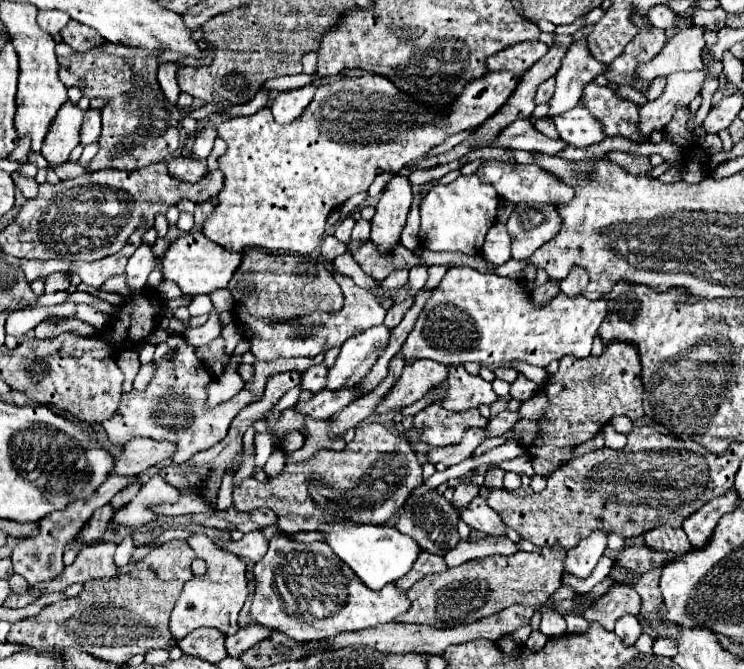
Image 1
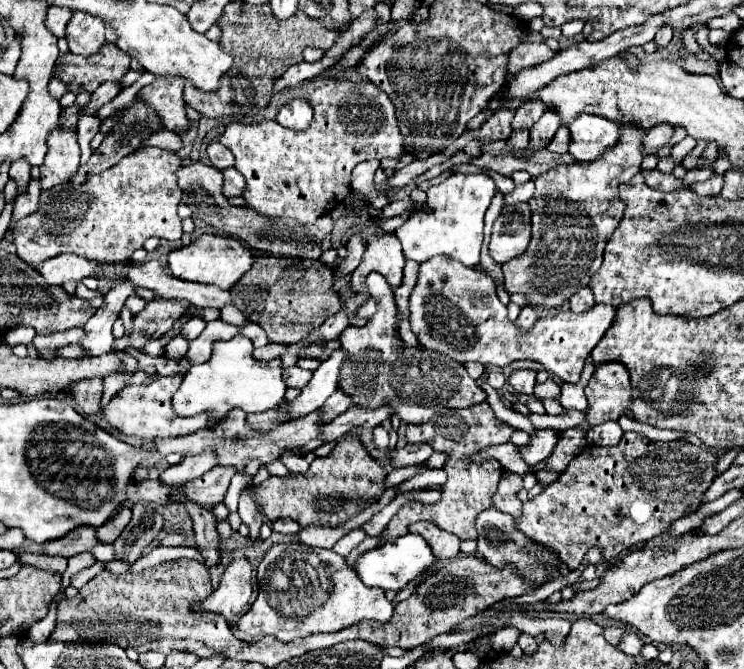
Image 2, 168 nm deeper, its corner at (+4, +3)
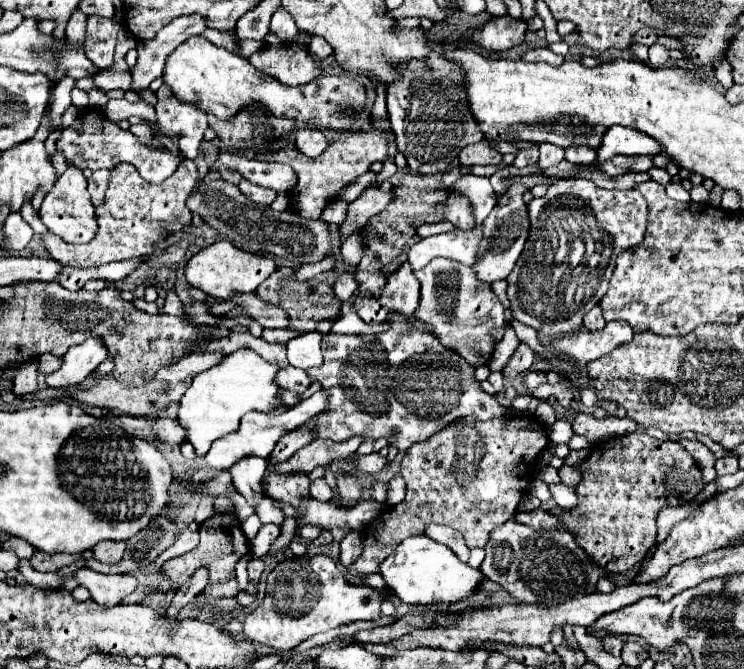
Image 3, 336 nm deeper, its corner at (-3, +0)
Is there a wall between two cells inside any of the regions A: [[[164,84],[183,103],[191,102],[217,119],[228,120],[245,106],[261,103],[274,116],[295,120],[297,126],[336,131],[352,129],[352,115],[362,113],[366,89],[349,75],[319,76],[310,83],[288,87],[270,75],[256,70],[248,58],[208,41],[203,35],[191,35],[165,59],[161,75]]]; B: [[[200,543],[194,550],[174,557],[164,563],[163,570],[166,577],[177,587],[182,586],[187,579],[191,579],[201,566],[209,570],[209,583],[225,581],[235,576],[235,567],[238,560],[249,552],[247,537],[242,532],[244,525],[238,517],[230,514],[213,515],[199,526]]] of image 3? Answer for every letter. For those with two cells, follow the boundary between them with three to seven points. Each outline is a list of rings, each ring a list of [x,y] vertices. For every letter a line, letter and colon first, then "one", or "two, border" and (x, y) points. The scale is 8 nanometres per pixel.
A: one
B: one

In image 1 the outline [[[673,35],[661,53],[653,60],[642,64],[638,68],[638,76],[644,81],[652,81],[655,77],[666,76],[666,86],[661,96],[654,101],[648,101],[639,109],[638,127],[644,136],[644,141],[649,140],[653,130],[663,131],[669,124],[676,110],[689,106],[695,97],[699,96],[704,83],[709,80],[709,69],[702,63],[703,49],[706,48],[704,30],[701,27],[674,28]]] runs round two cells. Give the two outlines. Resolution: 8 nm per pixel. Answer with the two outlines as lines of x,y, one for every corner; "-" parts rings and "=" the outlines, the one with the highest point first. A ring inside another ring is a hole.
701,27
674,28
673,35
661,53
638,68
638,76
644,81
669,76
679,71
696,71
704,67
701,57
706,48
704,30
=
706,66
700,70
679,71
666,76
666,86
661,96
654,101
648,101
639,109
638,127
644,141
649,140
653,130
663,131
676,110
689,106
700,95
704,83
709,79
709,69

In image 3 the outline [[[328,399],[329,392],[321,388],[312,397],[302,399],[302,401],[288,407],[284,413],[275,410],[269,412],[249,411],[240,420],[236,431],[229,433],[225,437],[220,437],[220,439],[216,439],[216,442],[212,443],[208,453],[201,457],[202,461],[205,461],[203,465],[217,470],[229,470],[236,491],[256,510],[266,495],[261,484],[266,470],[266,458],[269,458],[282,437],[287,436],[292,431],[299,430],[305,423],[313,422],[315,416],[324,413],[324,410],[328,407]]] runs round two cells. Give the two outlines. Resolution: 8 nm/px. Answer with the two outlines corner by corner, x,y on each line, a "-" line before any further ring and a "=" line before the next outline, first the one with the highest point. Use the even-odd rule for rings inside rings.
321,388
317,393
314,393
312,397
302,399
302,401
288,407
284,413
282,411
249,411
244,415
244,418
240,420
239,427
233,433
229,433
225,437
216,439
216,442
212,443
210,449
206,455
201,459
204,466
211,467
217,470
230,470
236,463
239,463
241,459
248,458
248,456
255,456
269,458
278,441
292,433
292,431
299,430
301,426
304,426
307,422
313,422
315,416
324,413
324,410
328,407
329,392
326,392
=
248,456
241,459
229,470
234,488
246,502
255,510
262,503
266,493
262,490
261,480
264,478
266,460
264,458

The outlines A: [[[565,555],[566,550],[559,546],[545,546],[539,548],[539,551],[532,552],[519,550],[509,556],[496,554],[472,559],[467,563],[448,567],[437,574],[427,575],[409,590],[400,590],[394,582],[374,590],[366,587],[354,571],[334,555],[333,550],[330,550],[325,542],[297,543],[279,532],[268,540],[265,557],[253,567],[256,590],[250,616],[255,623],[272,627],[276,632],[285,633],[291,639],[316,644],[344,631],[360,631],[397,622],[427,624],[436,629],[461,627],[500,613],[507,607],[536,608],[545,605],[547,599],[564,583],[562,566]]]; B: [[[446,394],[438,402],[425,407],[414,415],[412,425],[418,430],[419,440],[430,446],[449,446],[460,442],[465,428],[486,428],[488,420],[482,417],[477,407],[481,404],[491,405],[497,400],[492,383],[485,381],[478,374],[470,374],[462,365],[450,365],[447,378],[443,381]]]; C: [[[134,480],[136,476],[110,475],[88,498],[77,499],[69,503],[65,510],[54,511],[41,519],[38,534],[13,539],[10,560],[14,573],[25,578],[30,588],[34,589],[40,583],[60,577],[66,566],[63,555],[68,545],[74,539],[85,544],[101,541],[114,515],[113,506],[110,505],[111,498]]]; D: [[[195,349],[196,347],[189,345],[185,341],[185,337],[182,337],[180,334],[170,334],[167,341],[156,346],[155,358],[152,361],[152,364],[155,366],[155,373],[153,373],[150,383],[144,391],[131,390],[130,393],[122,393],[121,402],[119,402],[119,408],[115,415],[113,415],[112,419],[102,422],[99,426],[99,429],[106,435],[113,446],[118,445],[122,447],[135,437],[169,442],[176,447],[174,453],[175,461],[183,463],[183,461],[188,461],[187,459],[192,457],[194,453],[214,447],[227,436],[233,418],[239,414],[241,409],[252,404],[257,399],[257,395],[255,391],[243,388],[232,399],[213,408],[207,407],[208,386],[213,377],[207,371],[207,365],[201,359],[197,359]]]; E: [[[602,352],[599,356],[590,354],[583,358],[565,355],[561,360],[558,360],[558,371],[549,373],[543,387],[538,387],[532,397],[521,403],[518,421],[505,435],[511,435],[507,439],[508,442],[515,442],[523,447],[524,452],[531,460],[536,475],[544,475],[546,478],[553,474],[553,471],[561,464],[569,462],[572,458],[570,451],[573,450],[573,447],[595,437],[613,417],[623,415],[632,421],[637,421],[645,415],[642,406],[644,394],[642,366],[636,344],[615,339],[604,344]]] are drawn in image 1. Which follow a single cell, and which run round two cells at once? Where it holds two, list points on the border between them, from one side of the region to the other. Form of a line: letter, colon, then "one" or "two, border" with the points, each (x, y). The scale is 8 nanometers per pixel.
A: two, border (408, 590), (407, 596), (410, 601), (410, 607), (399, 618), (400, 621)
B: two, border (437, 402), (453, 410), (462, 410), (469, 407), (476, 408)
C: two, border (109, 504), (106, 503), (99, 506), (92, 513), (76, 538)
D: one
E: one

